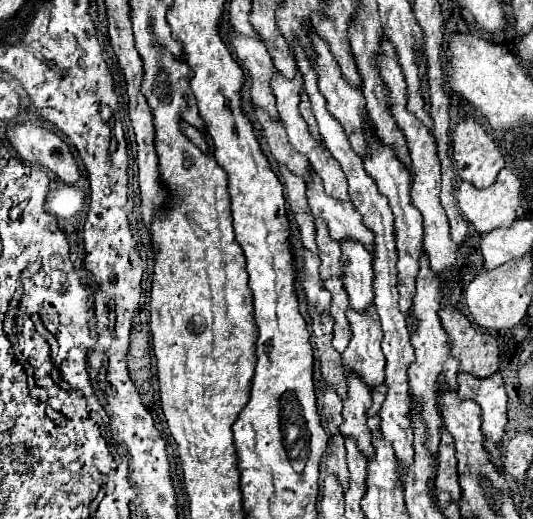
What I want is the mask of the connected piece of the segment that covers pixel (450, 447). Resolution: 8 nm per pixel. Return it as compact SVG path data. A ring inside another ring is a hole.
M440 430L440 446L438 446L438 474L434 478L436 488L446 490L454 502L460 500L458 472L456 472L456 456L454 456L454 440L448 430Z

